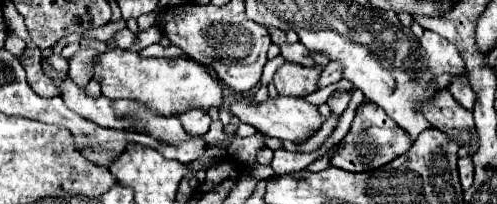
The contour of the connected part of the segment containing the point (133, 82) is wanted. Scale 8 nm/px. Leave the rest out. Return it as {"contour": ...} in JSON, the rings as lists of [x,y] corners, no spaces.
{"contour":[[[111,49],[101,53],[93,65],[95,79],[101,83],[101,91],[109,99],[133,99],[143,103],[157,115],[181,115],[189,109],[209,111],[213,107],[221,109],[225,105],[221,83],[207,73],[201,63],[187,57],[177,59],[141,59],[137,53],[125,49]]]}

